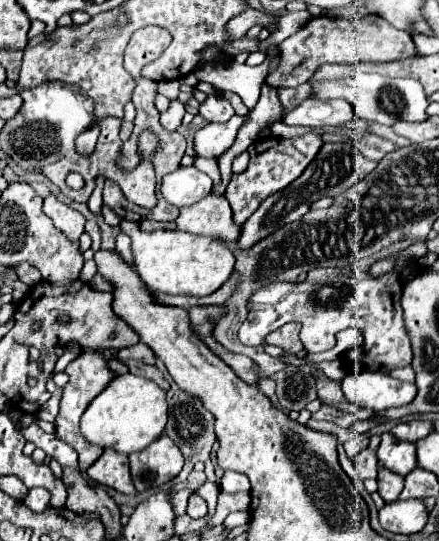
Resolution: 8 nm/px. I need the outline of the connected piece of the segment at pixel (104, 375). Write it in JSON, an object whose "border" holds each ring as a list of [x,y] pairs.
{"border":[[[82,349],[82,353],[72,363],[68,363],[66,373],[70,375],[70,381],[64,387],[64,393],[60,399],[60,413],[56,417],[56,437],[60,437],[62,441],[66,441],[68,445],[72,445],[78,451],[80,471],[86,471],[86,467],[90,467],[98,459],[98,455],[104,453],[104,449],[98,445],[90,445],[82,437],[82,433],[78,429],[78,421],[80,421],[80,415],[86,411],[86,407],[94,401],[94,397],[98,397],[98,393],[102,393],[102,389],[106,389],[110,379],[116,377],[116,373],[112,369],[108,369],[106,357],[98,349]]]}

